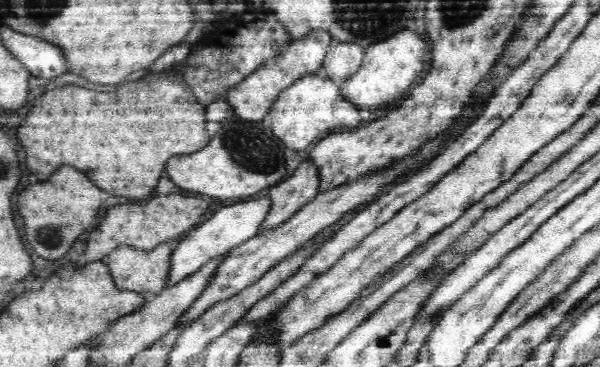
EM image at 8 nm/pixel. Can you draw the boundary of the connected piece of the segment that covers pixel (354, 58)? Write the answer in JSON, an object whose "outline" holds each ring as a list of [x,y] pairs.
{"outline":[[[335,41],[332,43],[327,57],[323,62],[323,77],[338,82],[351,77],[362,66],[365,50],[347,42]]]}

